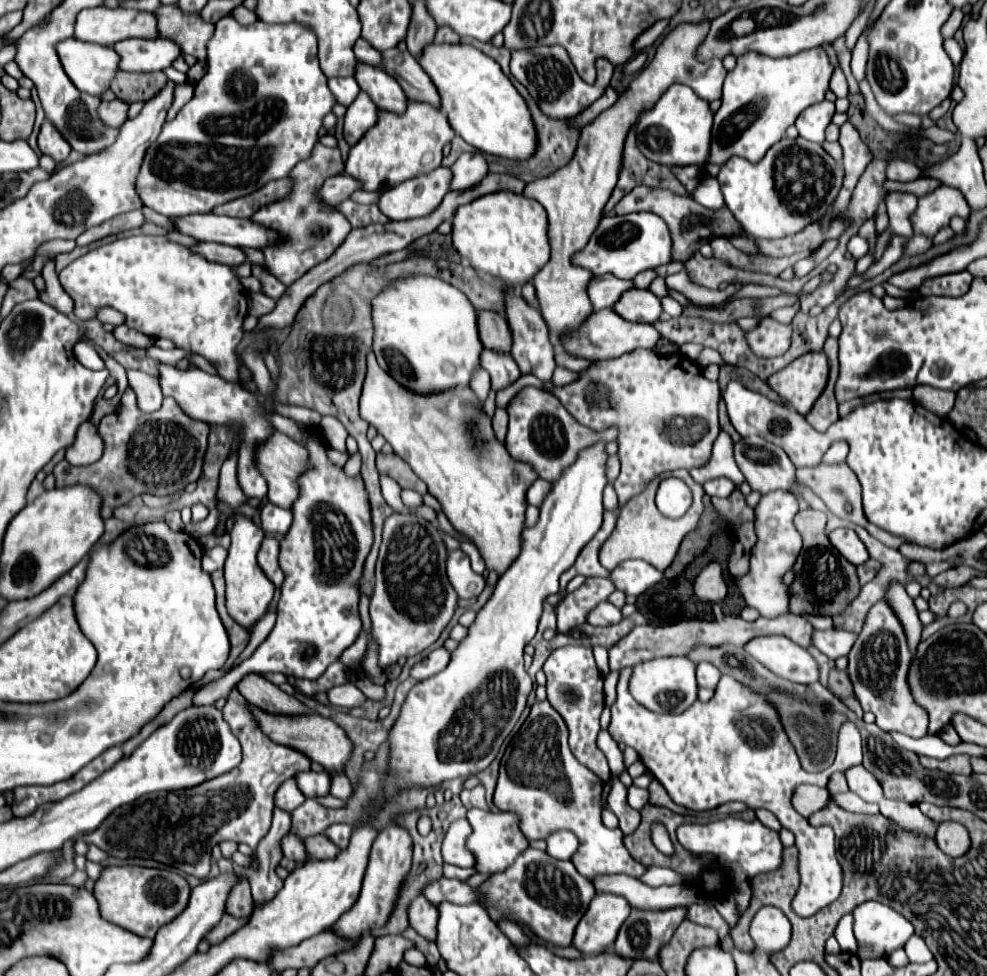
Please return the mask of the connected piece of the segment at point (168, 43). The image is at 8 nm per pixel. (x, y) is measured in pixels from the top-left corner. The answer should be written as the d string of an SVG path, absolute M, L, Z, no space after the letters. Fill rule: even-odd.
M126 39L112 45L120 55L120 69L124 71L160 71L170 67L180 55L180 47L172 39Z

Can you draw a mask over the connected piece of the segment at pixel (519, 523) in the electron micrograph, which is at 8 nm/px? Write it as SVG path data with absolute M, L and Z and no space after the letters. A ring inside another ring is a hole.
M370 351L360 397L360 417L374 425L392 445L394 453L428 485L430 495L438 499L452 527L478 547L486 569L502 575L514 563L516 555L520 555L524 513L528 507L526 491L538 475L528 463L514 461L504 443L494 437L490 419L470 387L440 393L416 395L416 391L400 387L376 363Z

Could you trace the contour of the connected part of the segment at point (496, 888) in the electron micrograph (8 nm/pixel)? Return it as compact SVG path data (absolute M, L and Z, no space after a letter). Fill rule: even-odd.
M526 849L512 867L488 877L480 887L480 905L498 921L512 921L528 927L538 939L554 947L570 947L574 929L596 895L594 885L584 879L570 861L558 861L544 851Z

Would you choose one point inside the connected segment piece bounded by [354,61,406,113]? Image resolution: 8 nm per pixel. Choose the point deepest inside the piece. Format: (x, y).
(385, 92)

